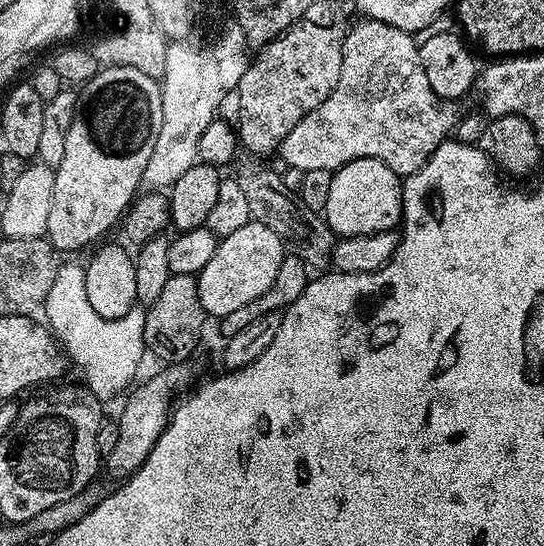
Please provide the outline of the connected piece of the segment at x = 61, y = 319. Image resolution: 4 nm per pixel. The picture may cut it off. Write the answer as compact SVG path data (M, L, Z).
M60 264L57 279L47 296L45 306L46 324L57 338L64 354L83 372L86 388L100 403L108 403L118 393L126 394L132 388L139 364L145 358L146 308L137 303L121 319L105 319L93 311L89 295L85 295L84 266Z

